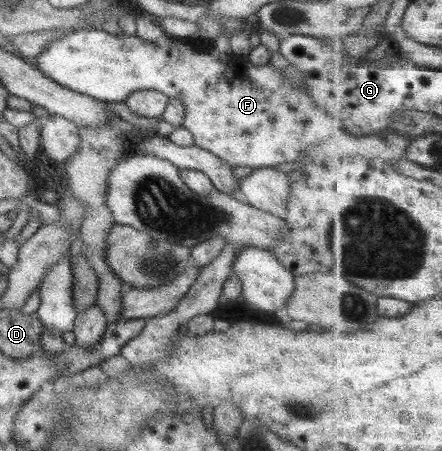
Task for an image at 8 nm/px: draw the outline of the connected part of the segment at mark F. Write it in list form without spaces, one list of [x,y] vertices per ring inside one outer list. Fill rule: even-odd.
[[[101,27],[79,29],[50,41],[33,59],[36,67],[49,79],[70,90],[101,101],[122,102],[139,90],[159,90],[170,98],[179,98],[185,106],[182,127],[193,134],[194,145],[213,153],[232,167],[273,168],[279,163],[295,162],[317,144],[335,135],[345,135],[345,120],[329,117],[313,103],[306,86],[291,88],[283,80],[282,70],[267,65],[253,65],[248,57],[234,54],[229,64],[221,62],[212,52],[197,52],[184,39],[172,38],[172,43],[144,41],[136,34],[109,34]]]

